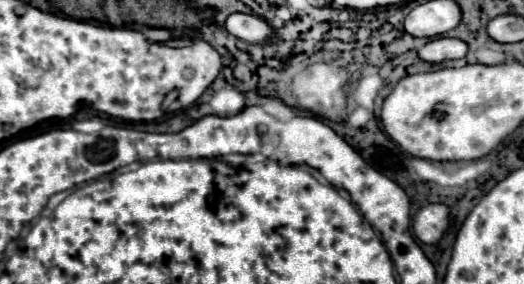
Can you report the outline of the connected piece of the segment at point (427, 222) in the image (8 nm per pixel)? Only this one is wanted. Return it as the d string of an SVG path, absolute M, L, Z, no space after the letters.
M432 203L422 207L414 217L414 235L422 243L438 243L450 223L450 209L444 203Z

